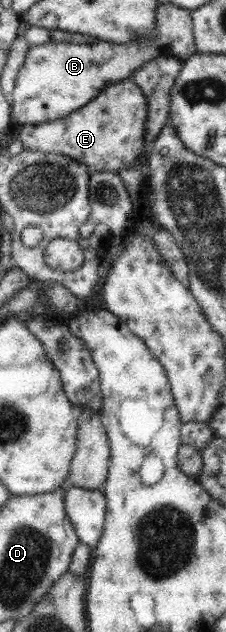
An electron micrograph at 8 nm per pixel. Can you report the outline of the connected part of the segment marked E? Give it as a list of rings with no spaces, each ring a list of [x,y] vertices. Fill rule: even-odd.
[[[131,80],[119,81],[108,84],[92,101],[63,118],[43,124],[21,126],[18,140],[23,143],[25,151],[62,154],[87,165],[92,171],[117,173],[131,165],[141,165],[147,169],[148,153],[144,152],[147,115],[148,104],[143,91]]]

